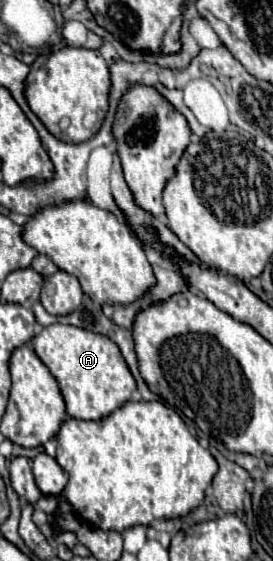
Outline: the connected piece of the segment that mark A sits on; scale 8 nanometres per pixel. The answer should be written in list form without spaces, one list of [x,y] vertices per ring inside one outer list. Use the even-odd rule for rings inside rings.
[[[51,324],[31,340],[31,346],[59,382],[67,414],[71,418],[103,420],[117,408],[123,408],[137,388],[135,378],[117,344],[101,334],[85,332],[75,326]]]

